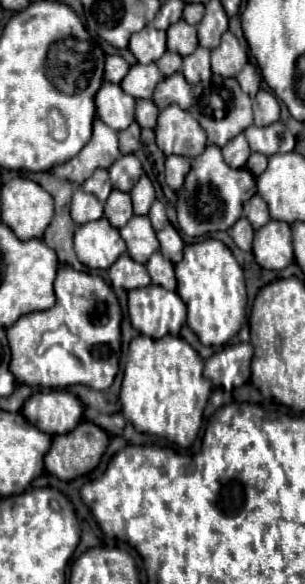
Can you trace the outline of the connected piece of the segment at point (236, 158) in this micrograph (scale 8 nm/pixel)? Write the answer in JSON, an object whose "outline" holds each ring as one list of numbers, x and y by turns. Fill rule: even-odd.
{"outline":[[240,134,240,136,232,138,232,140,222,148,222,152,224,152,224,160,226,160,226,164,228,164,230,168,242,168,242,166,246,164,248,156,250,156,250,146,248,146,248,142,246,142,246,136]]}

